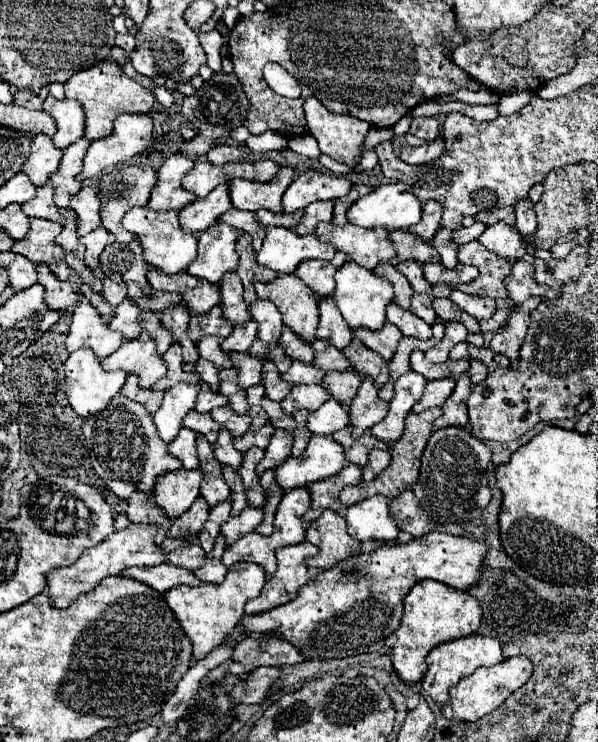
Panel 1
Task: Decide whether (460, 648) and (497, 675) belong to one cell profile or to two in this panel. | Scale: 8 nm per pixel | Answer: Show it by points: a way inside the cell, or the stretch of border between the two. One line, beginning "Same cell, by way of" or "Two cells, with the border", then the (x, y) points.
Two cells, with the border (442, 706), (445, 706), (450, 701), (451, 687), (457, 685), (459, 681), (474, 673), (479, 667), (492, 667), (504, 660)

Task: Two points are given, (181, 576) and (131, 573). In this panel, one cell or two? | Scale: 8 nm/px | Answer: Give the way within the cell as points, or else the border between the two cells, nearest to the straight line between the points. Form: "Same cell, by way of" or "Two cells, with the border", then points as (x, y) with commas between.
Same cell, by way of (156, 571)

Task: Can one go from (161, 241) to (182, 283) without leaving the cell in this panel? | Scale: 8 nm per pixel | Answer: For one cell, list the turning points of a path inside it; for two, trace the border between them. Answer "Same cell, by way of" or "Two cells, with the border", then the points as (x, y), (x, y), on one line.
Two cells, with the border (149, 269), (158, 269), (160, 272), (163, 272), (166, 276), (175, 276), (177, 273), (185, 272)

